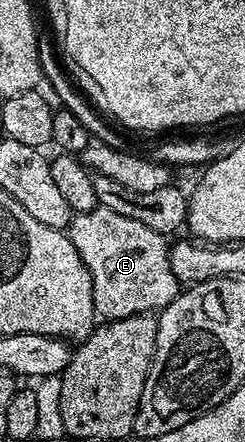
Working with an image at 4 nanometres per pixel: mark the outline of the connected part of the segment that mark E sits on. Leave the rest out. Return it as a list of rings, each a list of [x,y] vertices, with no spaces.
[[[99,206],[90,212],[76,213],[69,223],[67,235],[71,238],[75,250],[79,250],[79,258],[83,258],[91,274],[93,311],[102,321],[157,314],[176,298],[179,281],[171,270],[170,241],[160,232],[151,230],[151,226],[143,226],[143,222],[135,222],[135,218],[126,218],[123,214],[115,214],[115,210]]]

